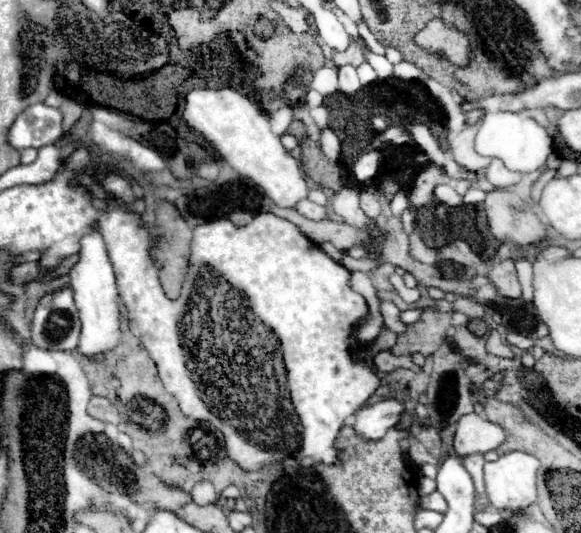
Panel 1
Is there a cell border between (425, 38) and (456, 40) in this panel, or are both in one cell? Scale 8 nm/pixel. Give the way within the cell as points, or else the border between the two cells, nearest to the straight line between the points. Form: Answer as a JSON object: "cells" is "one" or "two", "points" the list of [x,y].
{"cells":"one","points":[[441,36]]}

